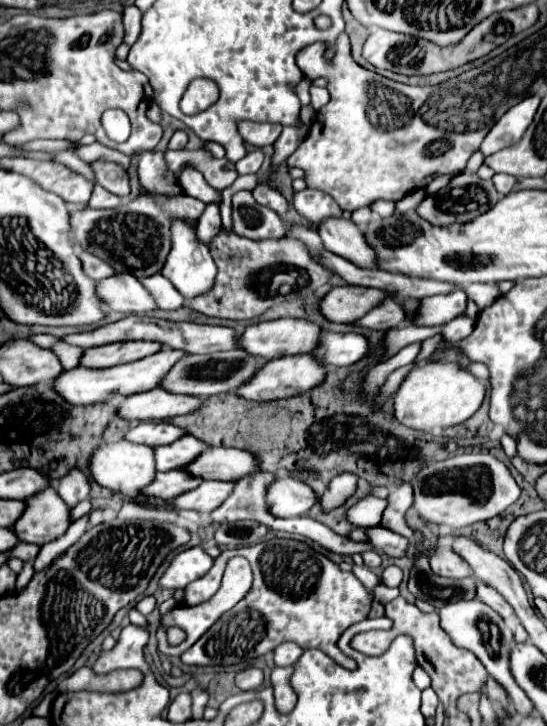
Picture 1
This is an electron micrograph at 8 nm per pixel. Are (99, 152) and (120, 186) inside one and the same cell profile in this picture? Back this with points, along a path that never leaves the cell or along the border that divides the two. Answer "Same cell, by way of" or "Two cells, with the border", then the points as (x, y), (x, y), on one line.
Two cells, with the border (91, 165), (97, 161), (112, 161), (113, 163), (118, 163), (128, 173)

